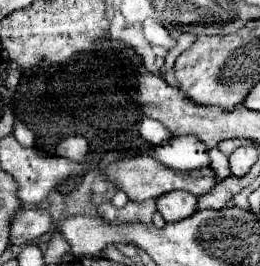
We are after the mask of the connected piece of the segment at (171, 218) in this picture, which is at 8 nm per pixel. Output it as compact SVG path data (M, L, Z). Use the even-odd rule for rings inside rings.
M167 192L157 198L157 212L165 222L179 222L197 212L197 198L189 192Z

